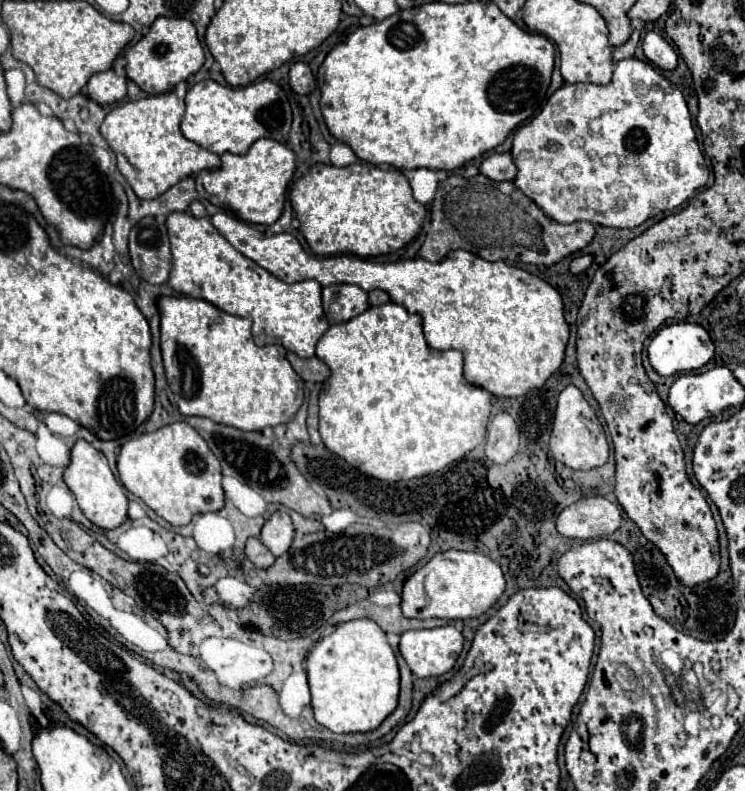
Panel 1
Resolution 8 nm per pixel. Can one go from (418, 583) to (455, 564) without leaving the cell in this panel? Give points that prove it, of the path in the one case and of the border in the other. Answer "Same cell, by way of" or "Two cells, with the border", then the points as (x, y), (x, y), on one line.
Same cell, by way of (419, 576)

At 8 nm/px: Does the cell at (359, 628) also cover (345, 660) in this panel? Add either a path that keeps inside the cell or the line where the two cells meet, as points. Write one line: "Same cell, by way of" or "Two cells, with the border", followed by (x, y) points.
Same cell, by way of (342, 657)

